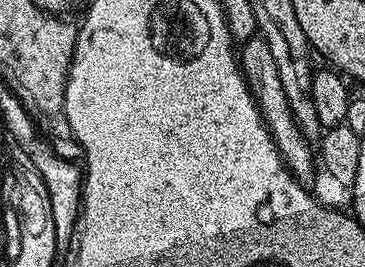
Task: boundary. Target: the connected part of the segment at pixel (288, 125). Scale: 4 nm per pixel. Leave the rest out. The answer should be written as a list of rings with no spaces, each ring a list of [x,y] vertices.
[[[255,36],[241,43],[240,65],[242,75],[246,77],[246,83],[250,86],[255,100],[258,101],[258,111],[261,112],[266,125],[270,127],[270,135],[274,138],[274,143],[278,145],[278,151],[285,160],[286,167],[295,178],[306,180],[306,177],[313,172],[314,166],[316,170],[316,154],[312,149],[311,139],[302,134],[301,128],[296,124],[288,108],[288,98],[284,96],[284,88],[281,87],[280,76],[276,72],[276,59],[272,57],[272,52],[264,39]]]

